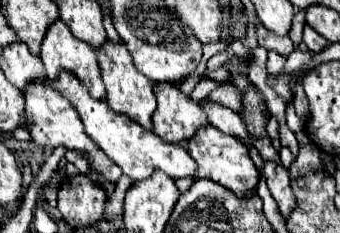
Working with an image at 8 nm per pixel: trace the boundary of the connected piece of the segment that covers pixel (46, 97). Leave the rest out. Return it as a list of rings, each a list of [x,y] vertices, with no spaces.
[[[42,82],[40,84],[32,84],[32,88],[28,88],[28,96],[24,96],[24,128],[30,132],[32,140],[38,146],[52,146],[52,148],[56,148],[56,146],[64,144],[66,148],[86,152],[88,158],[90,158],[90,166],[92,168],[102,172],[106,180],[118,182],[120,168],[116,168],[112,164],[112,160],[108,160],[108,156],[104,156],[104,152],[100,152],[100,148],[84,134],[84,126],[82,126],[82,120],[80,120],[78,112],[54,88],[50,88],[50,86],[42,84]]]

